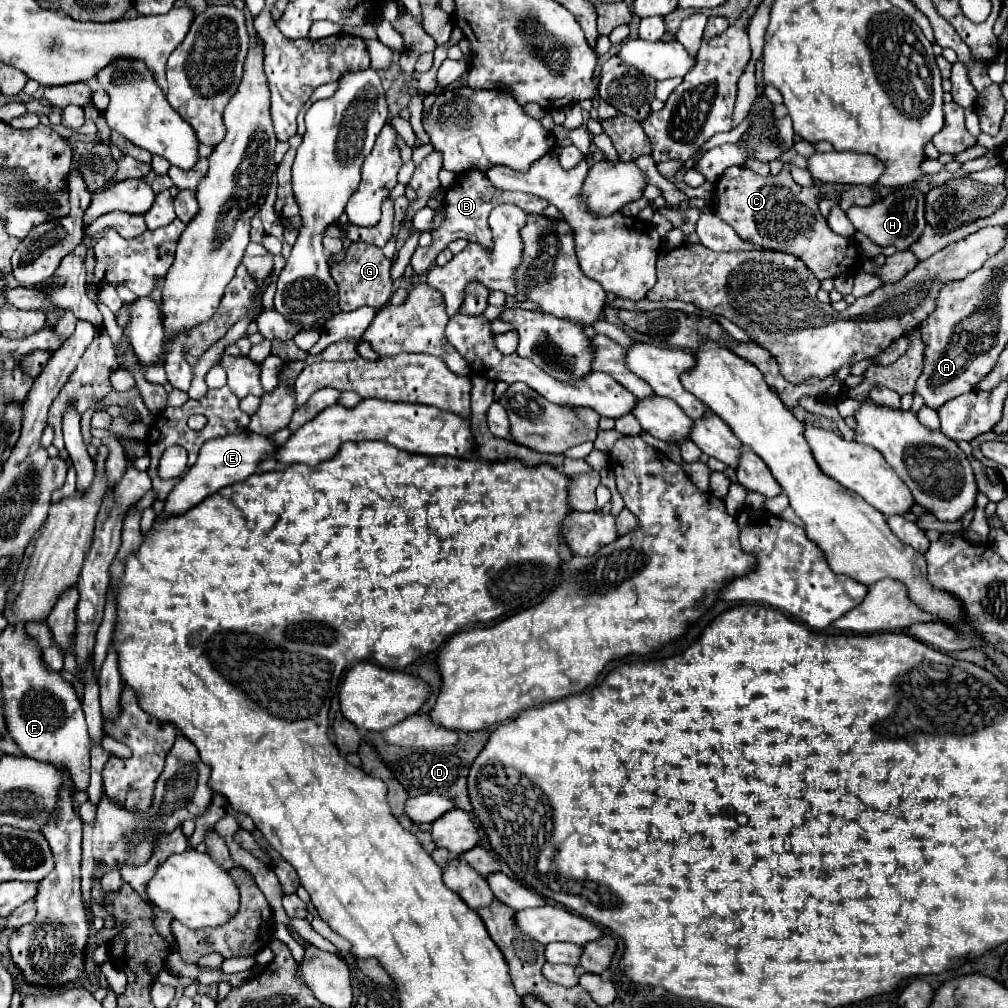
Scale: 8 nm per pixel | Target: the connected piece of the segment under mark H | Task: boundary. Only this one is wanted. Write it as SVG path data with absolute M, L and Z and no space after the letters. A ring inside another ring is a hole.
M896 186L888 188L888 194L882 194L874 204L870 206L852 206L848 208L848 218L854 224L854 228L862 234L866 234L872 242L878 246L896 246L898 250L906 250L912 242L918 240L926 226L926 194L918 190L916 186Z

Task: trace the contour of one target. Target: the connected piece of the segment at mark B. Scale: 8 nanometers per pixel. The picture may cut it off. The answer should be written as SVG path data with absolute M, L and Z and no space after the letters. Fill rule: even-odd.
M470 170L462 180L458 178L452 188L448 188L446 192L446 220L444 224L434 232L434 240L428 248L416 250L412 254L410 266L414 268L416 274L426 274L430 270L430 264L434 264L436 256L448 246L448 242L458 240L458 238L466 238L470 242L478 242L482 246L490 246L490 226L488 226L488 214L494 206L498 206L500 202L512 202L520 208L524 208L526 212L536 212L542 214L544 208L548 206L546 200L534 196L534 194L520 194L520 192L500 192L496 188L490 186L488 178L480 172L480 170Z

